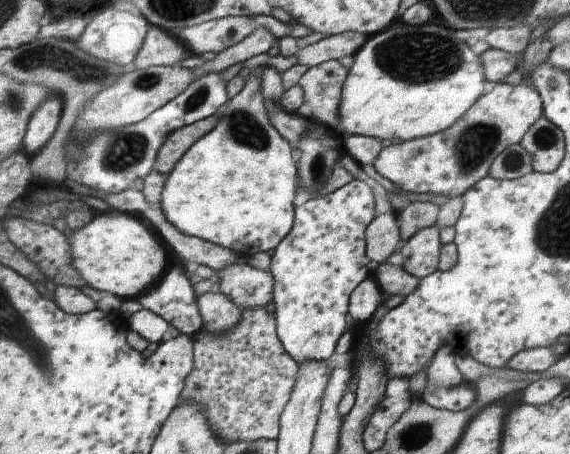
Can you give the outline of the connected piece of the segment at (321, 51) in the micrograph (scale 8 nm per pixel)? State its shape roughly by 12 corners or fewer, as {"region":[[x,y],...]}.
{"region":[[358,31],[326,36],[299,49],[298,64],[338,61],[362,49],[369,36]]}

